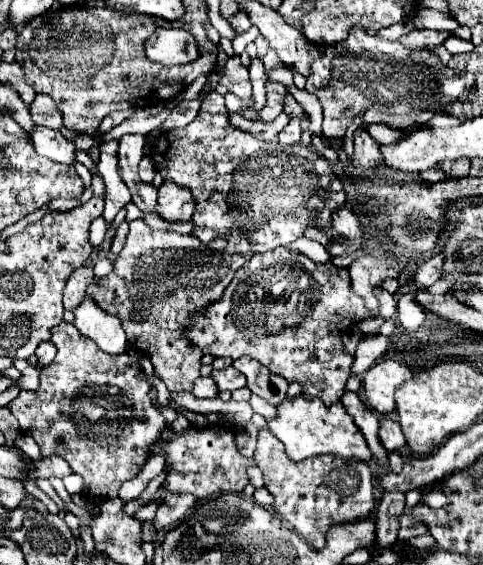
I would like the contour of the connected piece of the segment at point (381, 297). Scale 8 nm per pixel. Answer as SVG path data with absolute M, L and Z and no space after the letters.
M374 287L372 293L378 299L378 315L382 319L390 319L398 309L398 301L394 301L394 295L388 293L386 289L380 289L380 287Z

